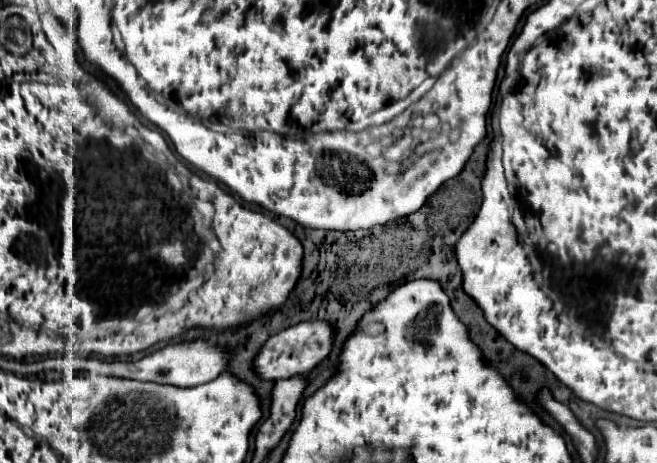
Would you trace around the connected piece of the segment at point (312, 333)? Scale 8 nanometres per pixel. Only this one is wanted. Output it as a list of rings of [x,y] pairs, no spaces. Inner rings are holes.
[[[300,322],[296,326],[290,326],[266,340],[266,344],[260,348],[260,352],[254,358],[254,372],[262,380],[284,380],[292,376],[308,374],[318,362],[322,362],[332,348],[334,330],[328,322]]]

